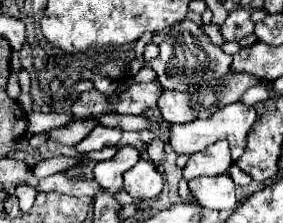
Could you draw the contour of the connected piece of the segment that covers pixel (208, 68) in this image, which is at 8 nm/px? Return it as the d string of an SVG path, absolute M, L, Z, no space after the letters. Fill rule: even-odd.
M184 20L166 34L166 38L160 42L160 54L154 60L150 60L148 66L156 70L158 80L162 82L164 88L188 90L190 86L200 86L204 82L228 74L232 66L232 56L226 54L220 46L212 44L210 38L200 28L194 28L194 22Z

